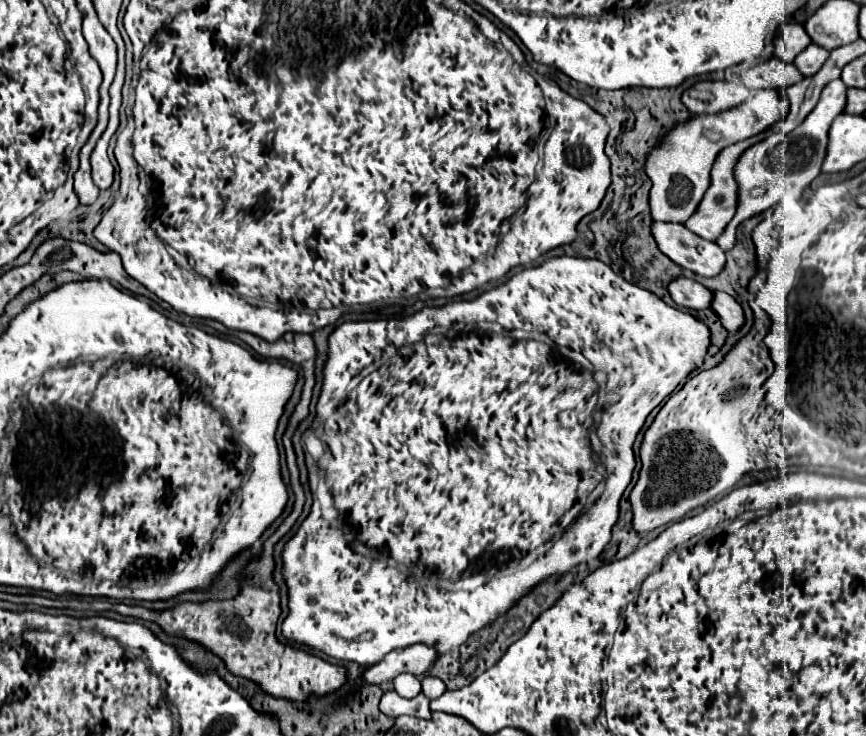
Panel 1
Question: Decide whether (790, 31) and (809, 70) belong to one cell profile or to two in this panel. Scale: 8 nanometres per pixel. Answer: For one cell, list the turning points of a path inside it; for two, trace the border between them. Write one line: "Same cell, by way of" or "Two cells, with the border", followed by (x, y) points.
Two cells, with the border (793, 63), (795, 61), (795, 58), (799, 55), (799, 52), (802, 52), (805, 48), (807, 48), (807, 46), (809, 46), (809, 44), (812, 43)

